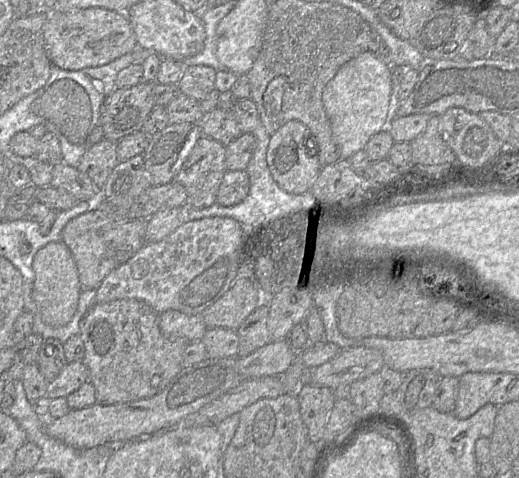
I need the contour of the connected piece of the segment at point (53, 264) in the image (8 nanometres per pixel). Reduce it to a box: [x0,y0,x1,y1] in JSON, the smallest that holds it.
[32,241,81,327]

